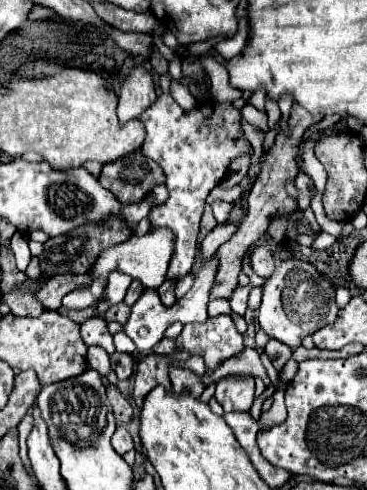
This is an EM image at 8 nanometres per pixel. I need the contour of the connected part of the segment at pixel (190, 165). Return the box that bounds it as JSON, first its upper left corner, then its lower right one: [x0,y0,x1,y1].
[141,96,251,278]

